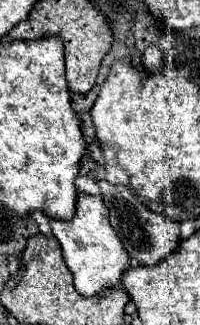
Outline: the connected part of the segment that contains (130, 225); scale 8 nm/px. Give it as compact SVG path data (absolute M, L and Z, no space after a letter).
M108 181L98 183L102 189L102 199L106 207L110 209L110 223L116 229L124 249L138 265L156 265L160 259L168 257L174 249L178 249L180 243L180 225L176 221L164 219L160 213L152 213L150 209L144 209L144 205L134 197L132 191L124 185L110 185Z

